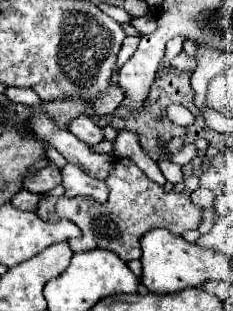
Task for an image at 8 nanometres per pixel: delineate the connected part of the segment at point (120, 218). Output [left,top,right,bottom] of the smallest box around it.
[36,159,202,261]

